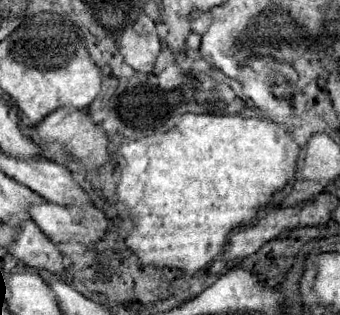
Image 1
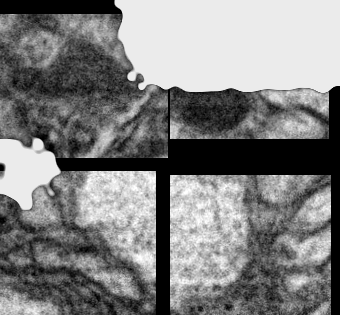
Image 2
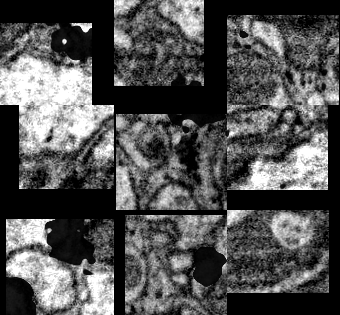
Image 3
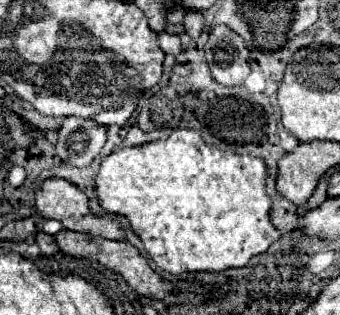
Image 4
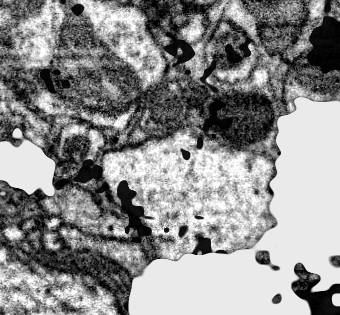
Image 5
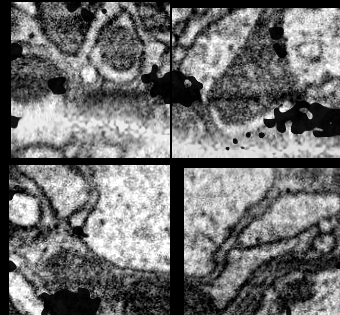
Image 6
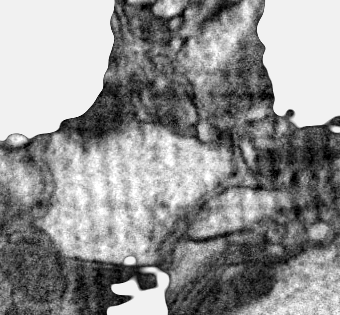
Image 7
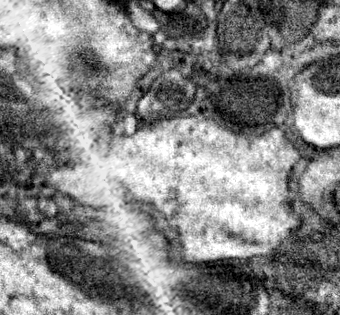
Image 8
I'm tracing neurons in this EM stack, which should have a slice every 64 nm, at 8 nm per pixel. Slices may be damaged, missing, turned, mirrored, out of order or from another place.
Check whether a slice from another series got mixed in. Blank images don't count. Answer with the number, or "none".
none

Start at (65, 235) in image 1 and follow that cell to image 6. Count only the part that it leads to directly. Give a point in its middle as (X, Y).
(22, 210)

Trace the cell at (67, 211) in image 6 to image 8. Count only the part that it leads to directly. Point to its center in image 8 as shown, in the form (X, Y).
(316, 187)

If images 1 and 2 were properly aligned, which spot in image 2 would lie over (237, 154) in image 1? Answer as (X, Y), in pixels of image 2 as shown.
(120, 195)

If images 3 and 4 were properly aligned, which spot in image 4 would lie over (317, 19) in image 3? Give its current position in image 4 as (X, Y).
(248, 5)

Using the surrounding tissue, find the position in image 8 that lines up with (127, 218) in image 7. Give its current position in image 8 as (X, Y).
(204, 214)

